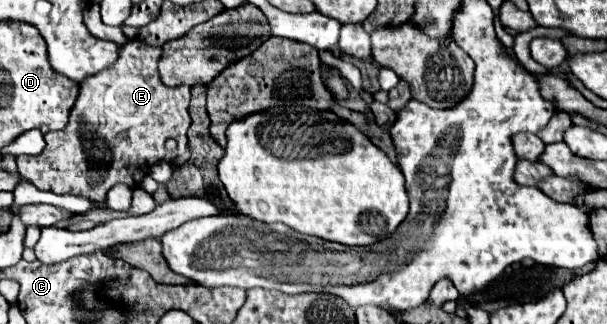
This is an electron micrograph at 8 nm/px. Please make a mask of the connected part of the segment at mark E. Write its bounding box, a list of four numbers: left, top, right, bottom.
[18,40,190,208]

